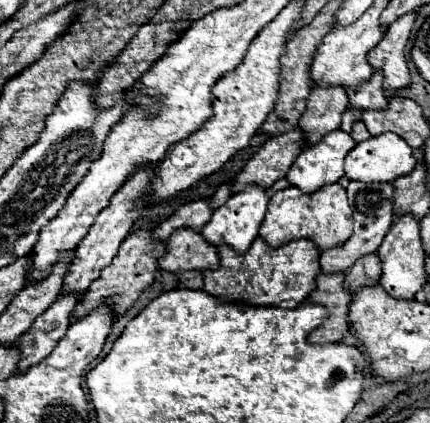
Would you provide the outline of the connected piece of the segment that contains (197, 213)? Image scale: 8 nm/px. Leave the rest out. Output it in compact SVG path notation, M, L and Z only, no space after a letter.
M197 200L181 206L171 218L161 222L159 228L155 228L153 238L155 240L167 240L169 234L173 234L179 228L191 228L195 232L201 232L201 228L209 222L213 210L209 206L209 200Z

